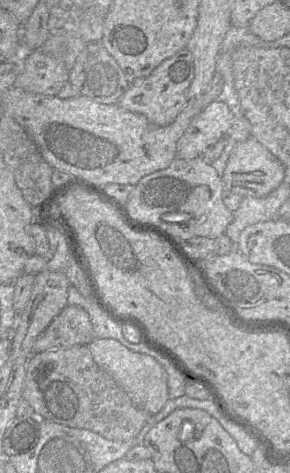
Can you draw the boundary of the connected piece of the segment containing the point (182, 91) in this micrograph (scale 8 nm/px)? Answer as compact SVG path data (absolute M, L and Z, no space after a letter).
M184 48L160 63L147 78L134 82L122 95L118 105L127 111L144 115L156 126L168 126L188 103L187 92L193 78L194 59L191 52Z

